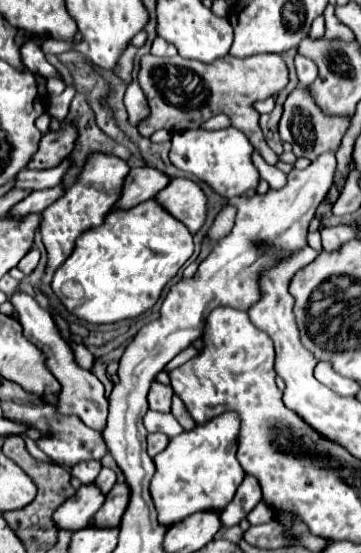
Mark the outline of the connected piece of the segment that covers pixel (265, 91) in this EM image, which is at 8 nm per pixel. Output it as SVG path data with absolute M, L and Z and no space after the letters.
M146 54L140 60L138 82L144 94L148 96L150 116L144 122L140 122L138 130L146 138L150 138L160 128L166 128L170 134L174 134L174 132L198 128L204 120L216 114L226 114L230 116L232 126L244 132L252 142L252 146L260 150L262 158L268 164L276 164L278 158L264 140L259 125L260 114L254 110L254 102L278 94L280 90L286 88L288 80L290 80L288 66L282 54L256 54L242 60L224 56L212 64L186 60L182 56L156 58L152 54Z

